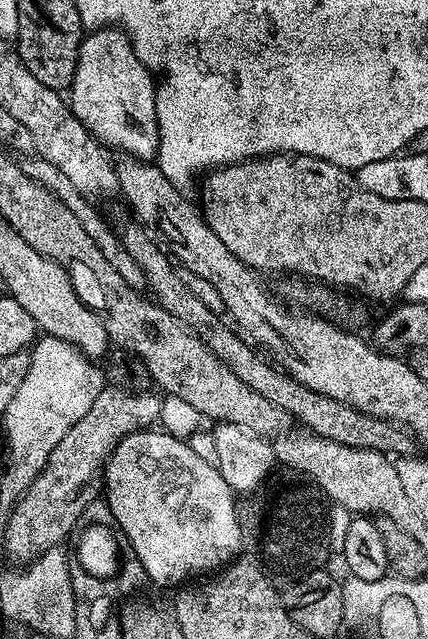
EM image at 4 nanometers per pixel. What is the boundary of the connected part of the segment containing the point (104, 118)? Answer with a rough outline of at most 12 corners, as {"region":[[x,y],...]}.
{"region":[[112,25],[84,34],[69,106],[104,148],[158,156],[155,81]]}

